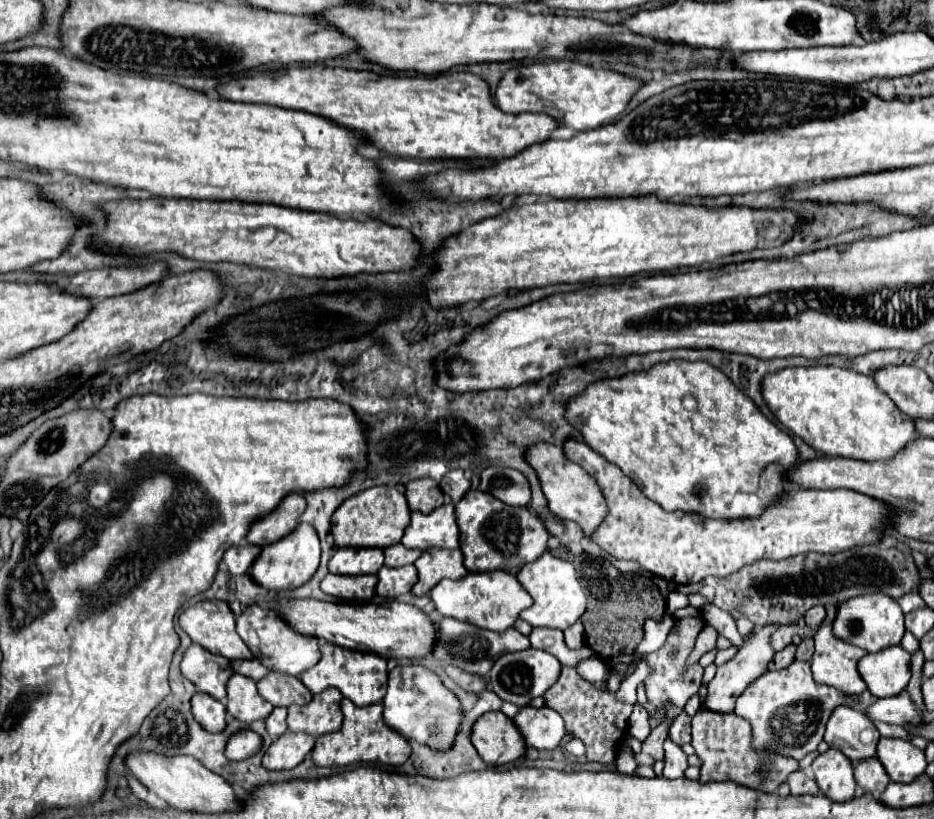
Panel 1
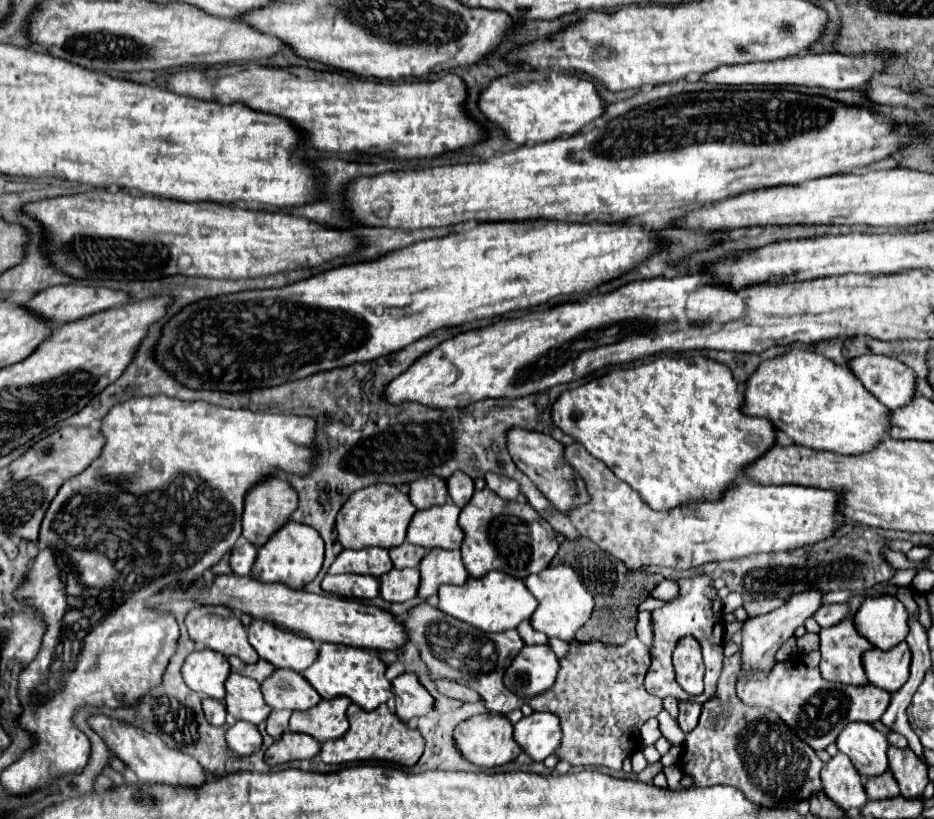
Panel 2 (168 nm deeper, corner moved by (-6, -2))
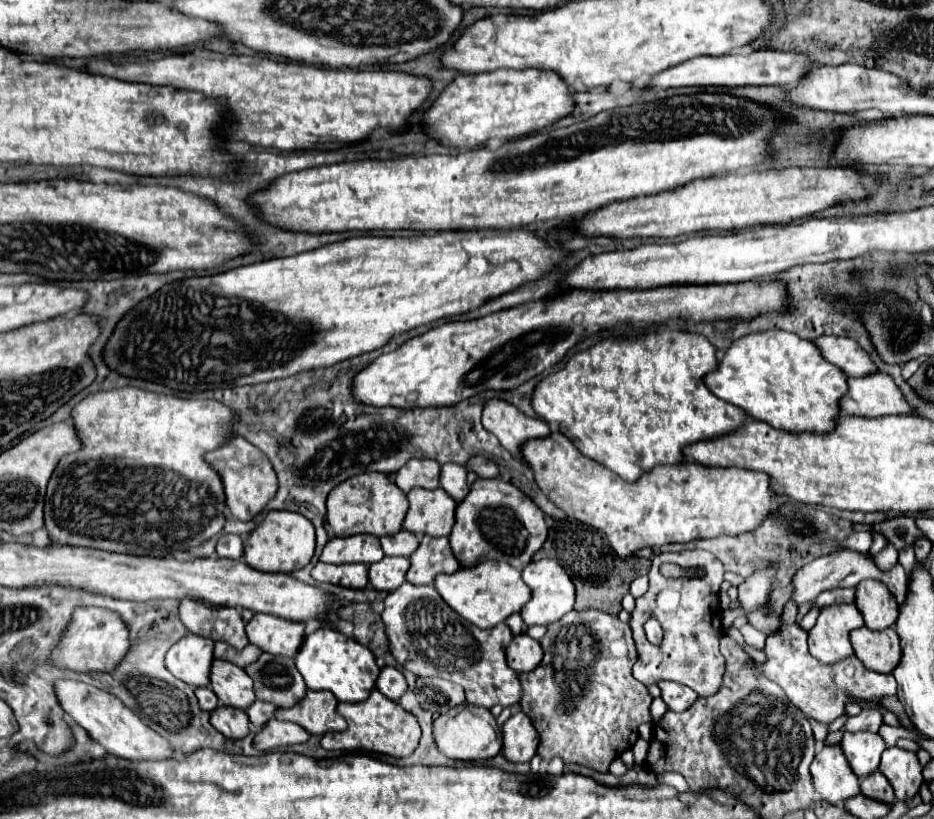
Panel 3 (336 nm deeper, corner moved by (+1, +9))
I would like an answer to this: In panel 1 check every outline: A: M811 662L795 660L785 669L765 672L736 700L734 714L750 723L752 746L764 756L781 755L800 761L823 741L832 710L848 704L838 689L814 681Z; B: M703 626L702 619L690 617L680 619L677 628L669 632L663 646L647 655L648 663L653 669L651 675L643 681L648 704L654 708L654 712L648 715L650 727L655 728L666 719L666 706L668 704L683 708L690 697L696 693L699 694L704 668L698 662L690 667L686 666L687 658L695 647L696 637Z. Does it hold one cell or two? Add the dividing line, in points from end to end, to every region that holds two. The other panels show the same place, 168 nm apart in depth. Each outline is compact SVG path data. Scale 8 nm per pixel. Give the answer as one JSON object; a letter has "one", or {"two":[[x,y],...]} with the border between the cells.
{"A":"one","B":"one"}

